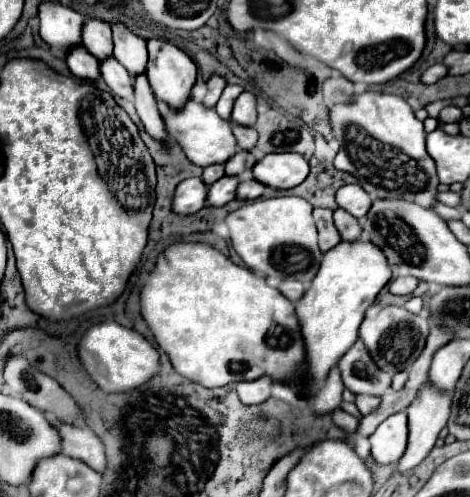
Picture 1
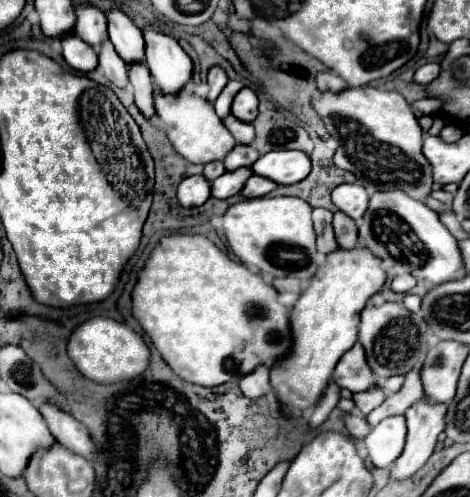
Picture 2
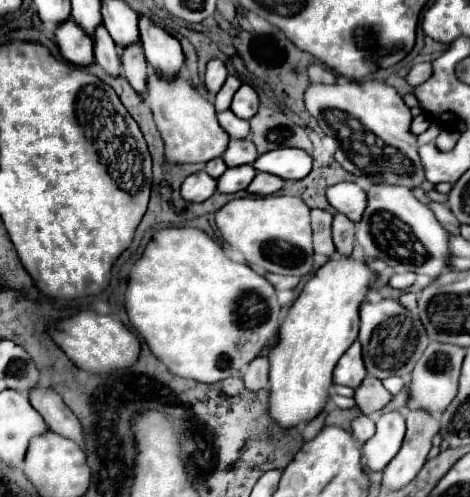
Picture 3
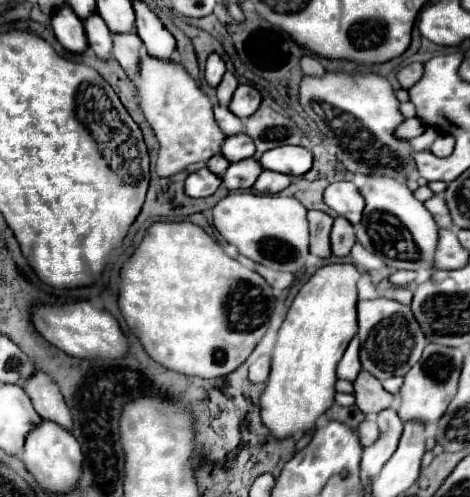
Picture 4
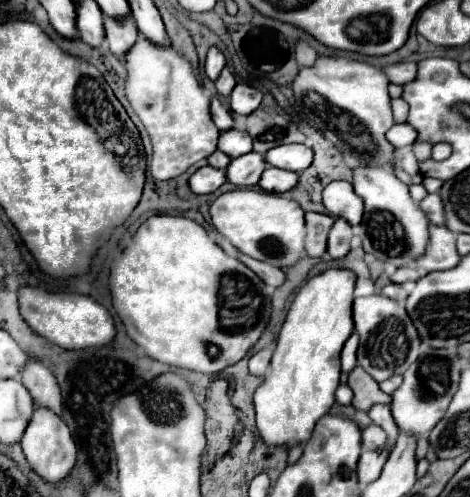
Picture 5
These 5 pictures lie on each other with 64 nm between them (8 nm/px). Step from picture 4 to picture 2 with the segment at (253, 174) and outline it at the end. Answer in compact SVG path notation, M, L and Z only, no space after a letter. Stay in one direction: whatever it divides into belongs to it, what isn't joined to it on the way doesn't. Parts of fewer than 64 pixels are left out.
M248 168L224 172L224 176L220 176L212 182L212 198L226 200L226 198L238 194L250 176L252 176L252 170L248 170Z

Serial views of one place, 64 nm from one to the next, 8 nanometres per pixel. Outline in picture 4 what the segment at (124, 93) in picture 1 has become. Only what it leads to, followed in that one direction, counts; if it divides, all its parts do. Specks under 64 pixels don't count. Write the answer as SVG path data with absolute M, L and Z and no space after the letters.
M94 14L84 22L84 30L88 36L88 44L94 50L94 54L104 60L110 62L112 60L112 34L108 30L108 26L104 24L104 20Z

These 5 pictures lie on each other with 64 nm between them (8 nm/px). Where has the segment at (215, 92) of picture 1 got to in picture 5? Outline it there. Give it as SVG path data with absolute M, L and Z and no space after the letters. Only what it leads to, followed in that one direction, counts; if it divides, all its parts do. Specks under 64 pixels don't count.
M210 48L208 50L208 58L206 58L206 76L210 80L216 80L220 76L224 64L226 64L226 60L224 60L222 52L218 48Z

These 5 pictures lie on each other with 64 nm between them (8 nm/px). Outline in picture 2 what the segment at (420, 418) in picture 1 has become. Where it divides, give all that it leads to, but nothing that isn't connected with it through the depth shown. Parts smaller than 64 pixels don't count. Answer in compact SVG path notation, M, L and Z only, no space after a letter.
M424 398L406 410L408 422L406 448L390 470L392 472L390 476L394 480L410 478L420 466L426 464L430 454L434 452L438 434L446 428L444 424L446 410L448 404L428 404L428 400Z

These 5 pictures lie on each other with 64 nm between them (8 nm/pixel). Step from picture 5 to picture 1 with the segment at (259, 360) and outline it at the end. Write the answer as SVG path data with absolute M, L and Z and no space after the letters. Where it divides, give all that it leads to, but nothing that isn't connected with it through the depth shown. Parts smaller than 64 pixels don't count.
M266 376L260 380L254 380L254 382L238 382L236 384L238 398L246 406L266 402L270 398L270 388L272 388L272 382Z

